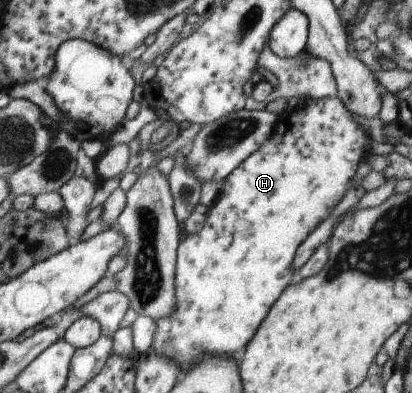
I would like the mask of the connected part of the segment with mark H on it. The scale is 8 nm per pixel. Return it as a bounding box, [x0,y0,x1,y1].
[152,97,370,373]

